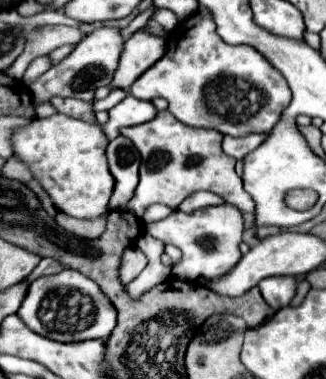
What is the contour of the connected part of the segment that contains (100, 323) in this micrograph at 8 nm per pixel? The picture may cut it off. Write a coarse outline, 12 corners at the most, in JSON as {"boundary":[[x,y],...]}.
{"boundary":[[78,270],[36,278],[18,316],[52,340],[106,340],[116,308]]}

